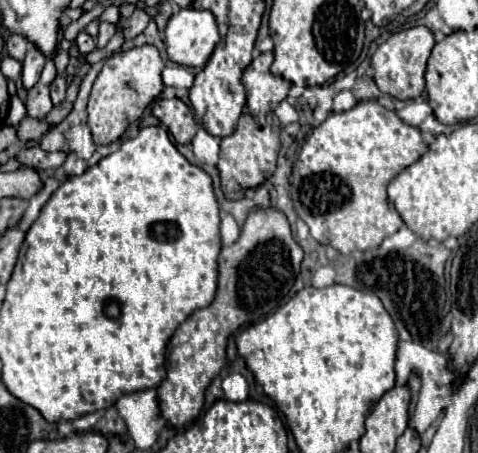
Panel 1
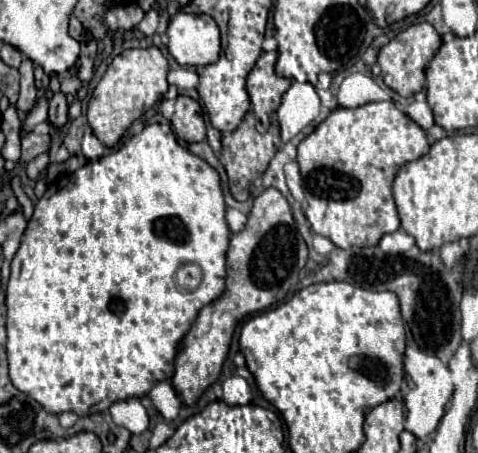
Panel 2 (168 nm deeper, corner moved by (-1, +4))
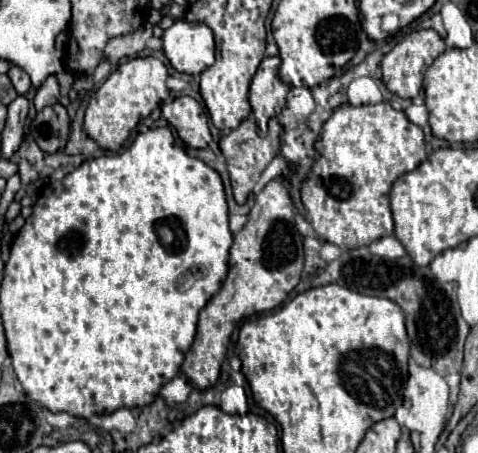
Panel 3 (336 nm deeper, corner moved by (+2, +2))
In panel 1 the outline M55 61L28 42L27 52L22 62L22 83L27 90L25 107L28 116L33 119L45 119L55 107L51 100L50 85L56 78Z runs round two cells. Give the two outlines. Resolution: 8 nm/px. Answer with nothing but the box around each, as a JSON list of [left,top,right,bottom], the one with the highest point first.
[[22,42,47,90],[25,58,57,121]]

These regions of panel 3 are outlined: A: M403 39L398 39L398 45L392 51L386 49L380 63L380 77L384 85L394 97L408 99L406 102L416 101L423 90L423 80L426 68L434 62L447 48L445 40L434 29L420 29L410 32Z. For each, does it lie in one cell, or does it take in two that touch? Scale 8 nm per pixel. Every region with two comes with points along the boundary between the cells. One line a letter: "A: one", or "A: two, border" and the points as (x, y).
A: one

